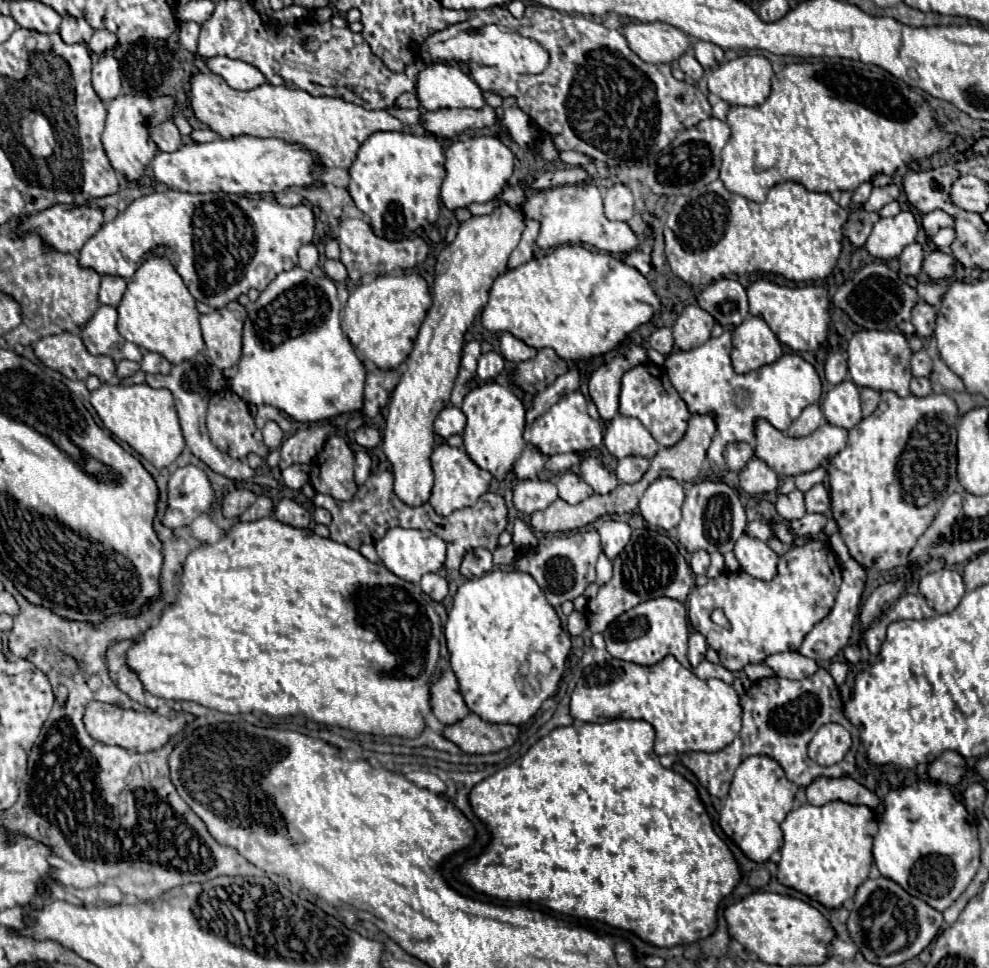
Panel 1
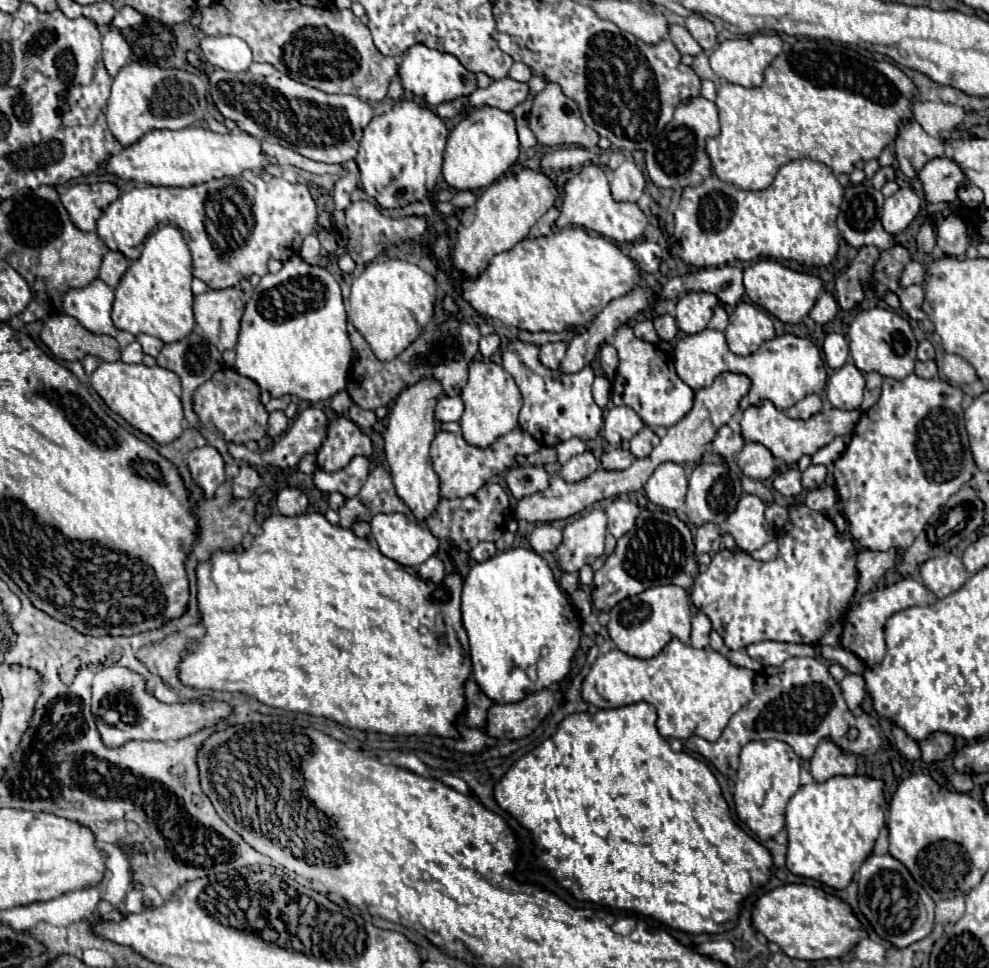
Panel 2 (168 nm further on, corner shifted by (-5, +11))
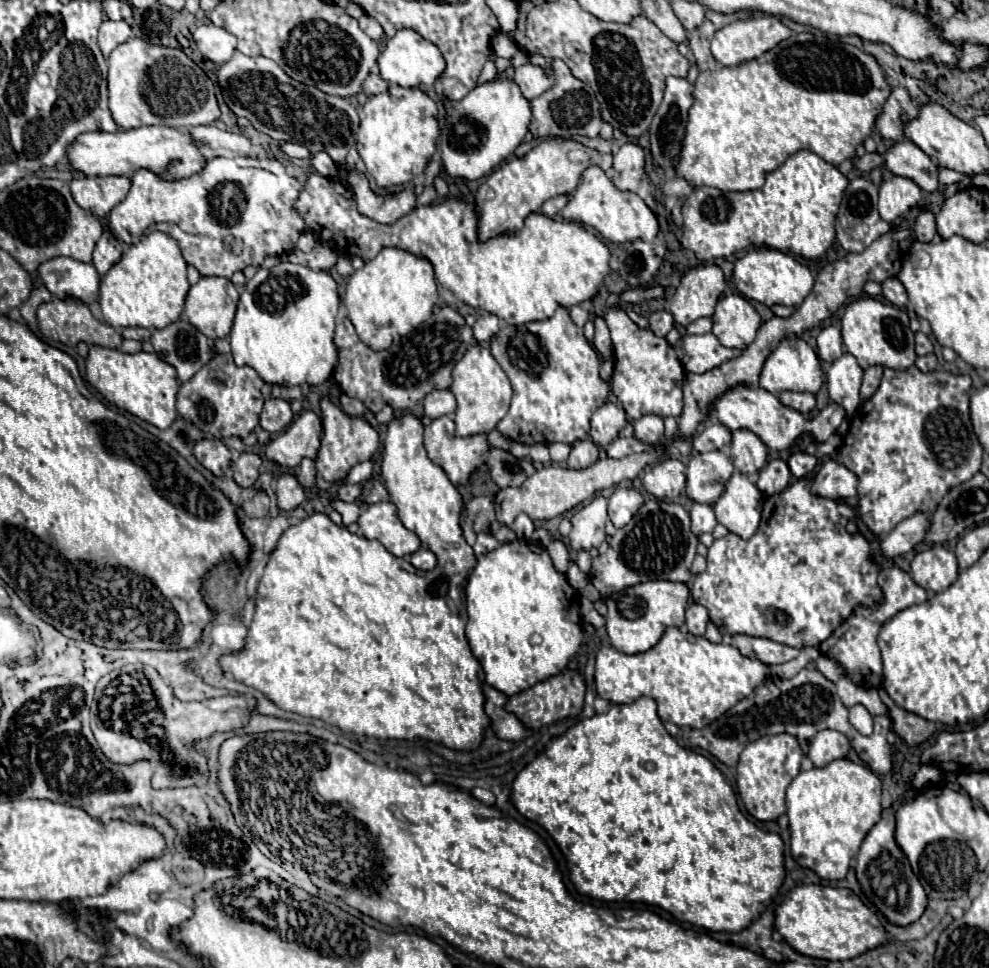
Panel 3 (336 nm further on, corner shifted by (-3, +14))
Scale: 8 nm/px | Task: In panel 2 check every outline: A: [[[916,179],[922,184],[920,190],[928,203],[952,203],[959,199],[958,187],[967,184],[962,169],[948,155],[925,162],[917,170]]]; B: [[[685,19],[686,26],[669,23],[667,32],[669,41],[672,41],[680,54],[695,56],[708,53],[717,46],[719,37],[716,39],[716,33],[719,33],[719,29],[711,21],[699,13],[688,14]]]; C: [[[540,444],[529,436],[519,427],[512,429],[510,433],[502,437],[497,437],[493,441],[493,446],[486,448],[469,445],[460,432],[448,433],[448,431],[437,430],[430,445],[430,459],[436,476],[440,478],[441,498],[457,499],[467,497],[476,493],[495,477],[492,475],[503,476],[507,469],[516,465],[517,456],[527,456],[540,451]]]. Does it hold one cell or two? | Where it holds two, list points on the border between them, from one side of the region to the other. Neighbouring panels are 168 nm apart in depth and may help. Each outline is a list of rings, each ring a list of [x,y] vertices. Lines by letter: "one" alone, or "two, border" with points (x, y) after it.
A: one
B: two, border (685, 26), (691, 37), (703, 51)
C: one

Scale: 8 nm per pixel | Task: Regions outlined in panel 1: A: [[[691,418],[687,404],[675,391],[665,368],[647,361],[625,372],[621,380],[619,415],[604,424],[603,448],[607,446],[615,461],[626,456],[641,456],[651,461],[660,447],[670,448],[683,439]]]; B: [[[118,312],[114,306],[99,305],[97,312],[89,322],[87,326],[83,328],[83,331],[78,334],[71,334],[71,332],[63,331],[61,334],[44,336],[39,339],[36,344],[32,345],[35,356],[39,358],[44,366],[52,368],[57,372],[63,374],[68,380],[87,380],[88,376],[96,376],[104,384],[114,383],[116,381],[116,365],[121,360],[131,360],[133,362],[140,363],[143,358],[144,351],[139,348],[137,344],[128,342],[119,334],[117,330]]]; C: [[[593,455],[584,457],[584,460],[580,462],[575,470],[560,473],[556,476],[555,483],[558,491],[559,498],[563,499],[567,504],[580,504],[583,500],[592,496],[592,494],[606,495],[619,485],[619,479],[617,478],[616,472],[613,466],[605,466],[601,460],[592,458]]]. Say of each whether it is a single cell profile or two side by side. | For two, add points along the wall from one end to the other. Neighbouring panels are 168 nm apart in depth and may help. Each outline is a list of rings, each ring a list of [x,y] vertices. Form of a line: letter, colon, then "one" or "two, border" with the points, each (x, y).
A: two, border (619, 415), (622, 414), (637, 419), (660, 446)
B: two, border (80, 335), (84, 346), (90, 353), (94, 355), (107, 355), (115, 365)
C: two, border (575, 470), (584, 481), (594, 492)

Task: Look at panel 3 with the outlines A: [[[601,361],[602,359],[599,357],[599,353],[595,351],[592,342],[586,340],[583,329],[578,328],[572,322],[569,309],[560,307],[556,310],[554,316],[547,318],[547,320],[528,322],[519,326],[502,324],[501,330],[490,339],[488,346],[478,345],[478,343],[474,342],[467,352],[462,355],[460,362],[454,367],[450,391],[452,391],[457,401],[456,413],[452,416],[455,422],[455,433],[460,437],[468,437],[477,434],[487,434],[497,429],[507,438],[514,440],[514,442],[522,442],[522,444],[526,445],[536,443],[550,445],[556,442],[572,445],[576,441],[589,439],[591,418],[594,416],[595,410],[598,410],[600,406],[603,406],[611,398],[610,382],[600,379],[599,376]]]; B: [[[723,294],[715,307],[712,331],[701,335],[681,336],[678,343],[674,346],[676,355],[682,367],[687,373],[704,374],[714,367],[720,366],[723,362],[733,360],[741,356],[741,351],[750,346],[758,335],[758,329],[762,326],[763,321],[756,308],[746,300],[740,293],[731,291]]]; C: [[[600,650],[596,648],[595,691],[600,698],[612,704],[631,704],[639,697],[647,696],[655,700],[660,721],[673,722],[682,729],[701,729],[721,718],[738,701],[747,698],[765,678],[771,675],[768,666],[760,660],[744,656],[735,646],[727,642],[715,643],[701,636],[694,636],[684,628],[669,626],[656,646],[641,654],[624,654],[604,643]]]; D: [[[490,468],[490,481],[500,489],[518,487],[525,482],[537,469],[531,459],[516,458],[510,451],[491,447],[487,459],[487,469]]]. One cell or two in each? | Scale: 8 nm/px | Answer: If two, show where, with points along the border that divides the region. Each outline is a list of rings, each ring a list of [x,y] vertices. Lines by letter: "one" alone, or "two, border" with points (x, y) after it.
A: two, border (488, 346), (512, 388), (509, 406), (496, 428)
B: two, border (712, 331), (723, 345), (737, 348), (740, 351)
C: one
D: one

